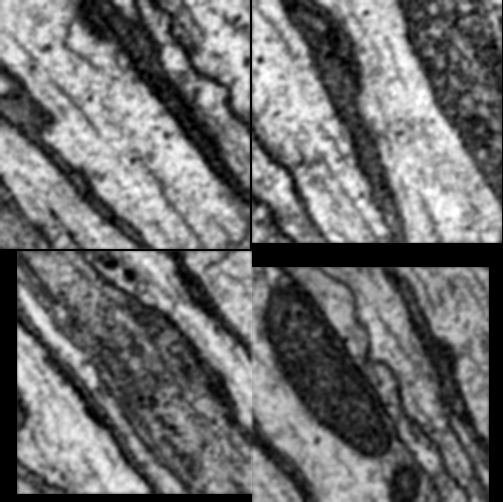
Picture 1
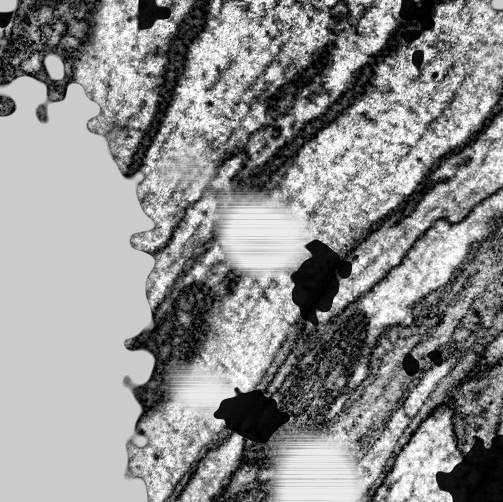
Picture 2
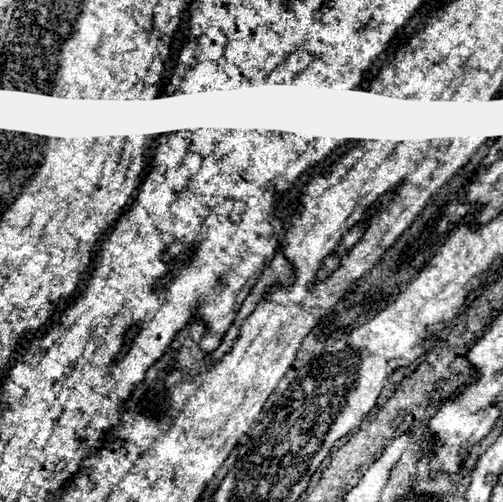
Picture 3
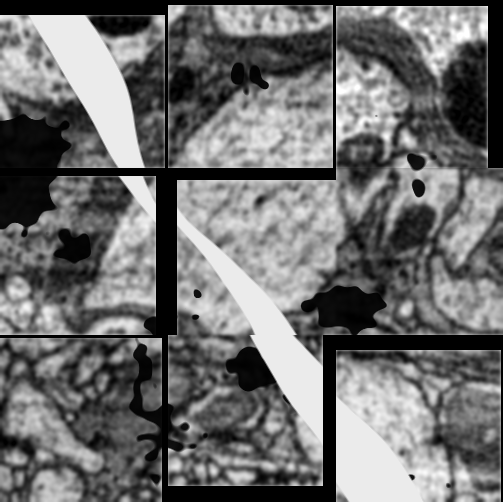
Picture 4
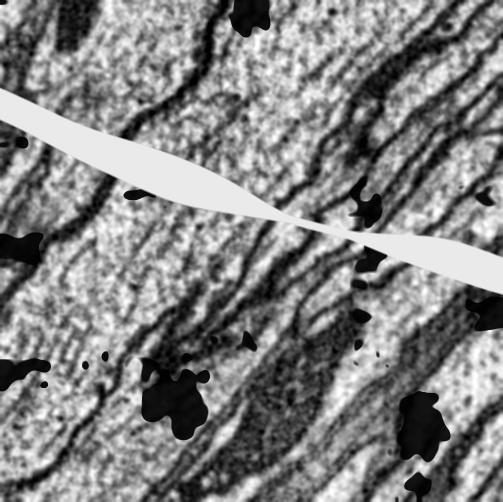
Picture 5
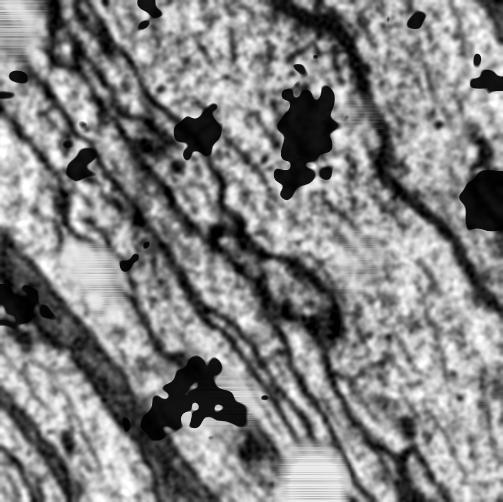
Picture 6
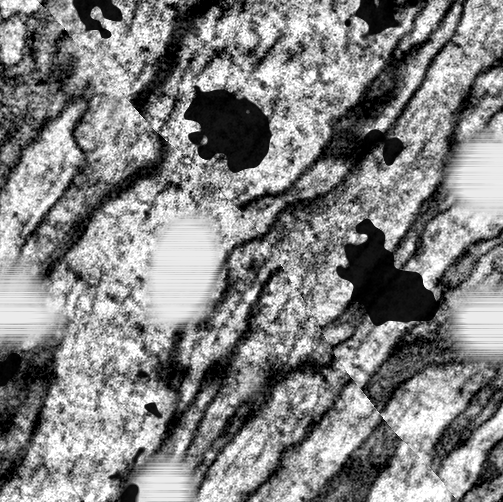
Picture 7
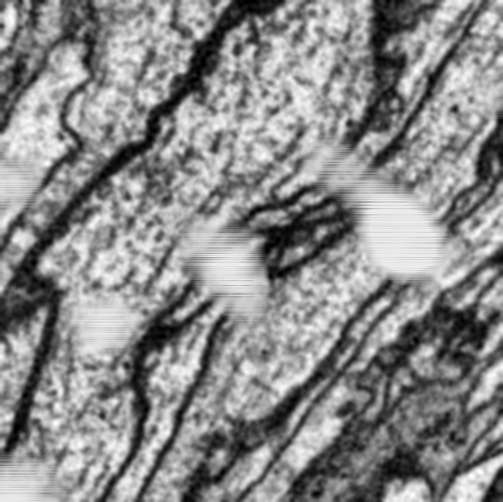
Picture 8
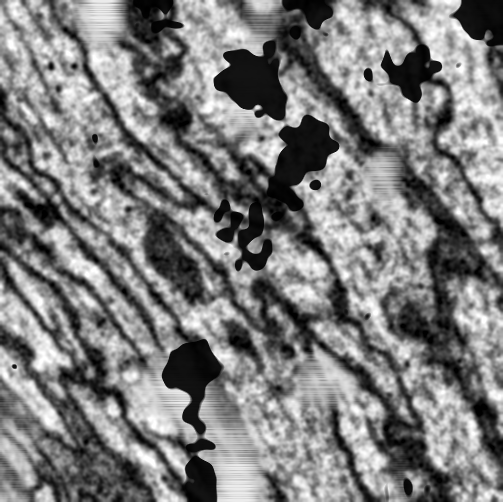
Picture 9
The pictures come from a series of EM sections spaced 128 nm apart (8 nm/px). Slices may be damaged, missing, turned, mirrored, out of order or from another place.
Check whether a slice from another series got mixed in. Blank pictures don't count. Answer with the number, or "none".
4

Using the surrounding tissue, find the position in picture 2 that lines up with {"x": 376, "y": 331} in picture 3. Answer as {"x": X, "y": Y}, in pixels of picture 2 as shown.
{"x": 380, "y": 301}

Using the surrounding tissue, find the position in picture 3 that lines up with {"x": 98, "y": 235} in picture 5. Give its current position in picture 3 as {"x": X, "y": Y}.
{"x": 72, "y": 315}

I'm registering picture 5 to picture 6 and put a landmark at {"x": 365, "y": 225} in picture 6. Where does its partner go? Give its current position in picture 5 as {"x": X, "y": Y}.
{"x": 211, "y": 126}

